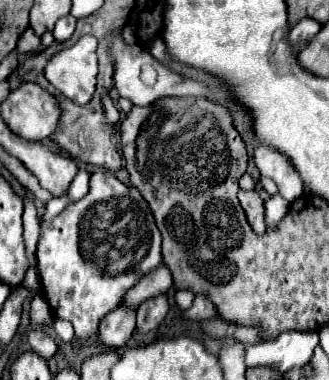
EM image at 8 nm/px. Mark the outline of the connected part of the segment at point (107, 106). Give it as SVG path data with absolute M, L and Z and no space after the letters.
M104 95L104 103L102 105L104 105L104 115L106 115L108 127L114 127L118 123L118 109L114 107L114 103L112 103L112 99L108 95Z

